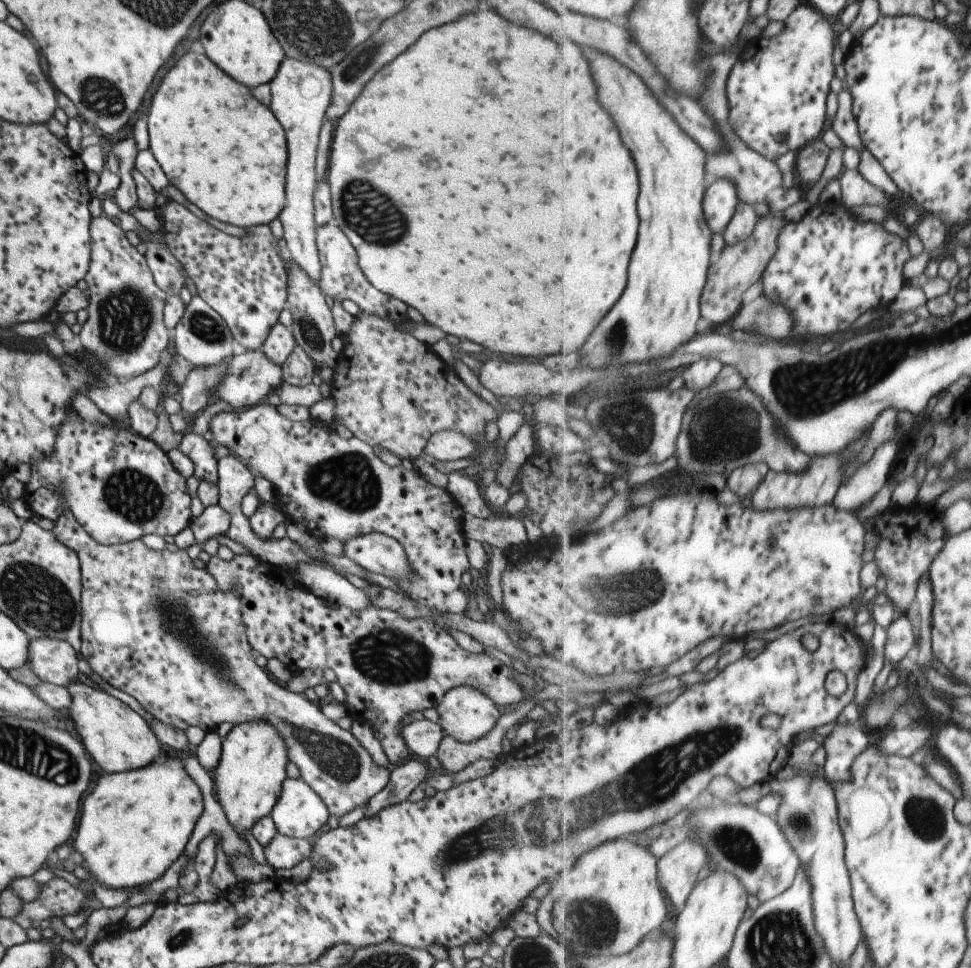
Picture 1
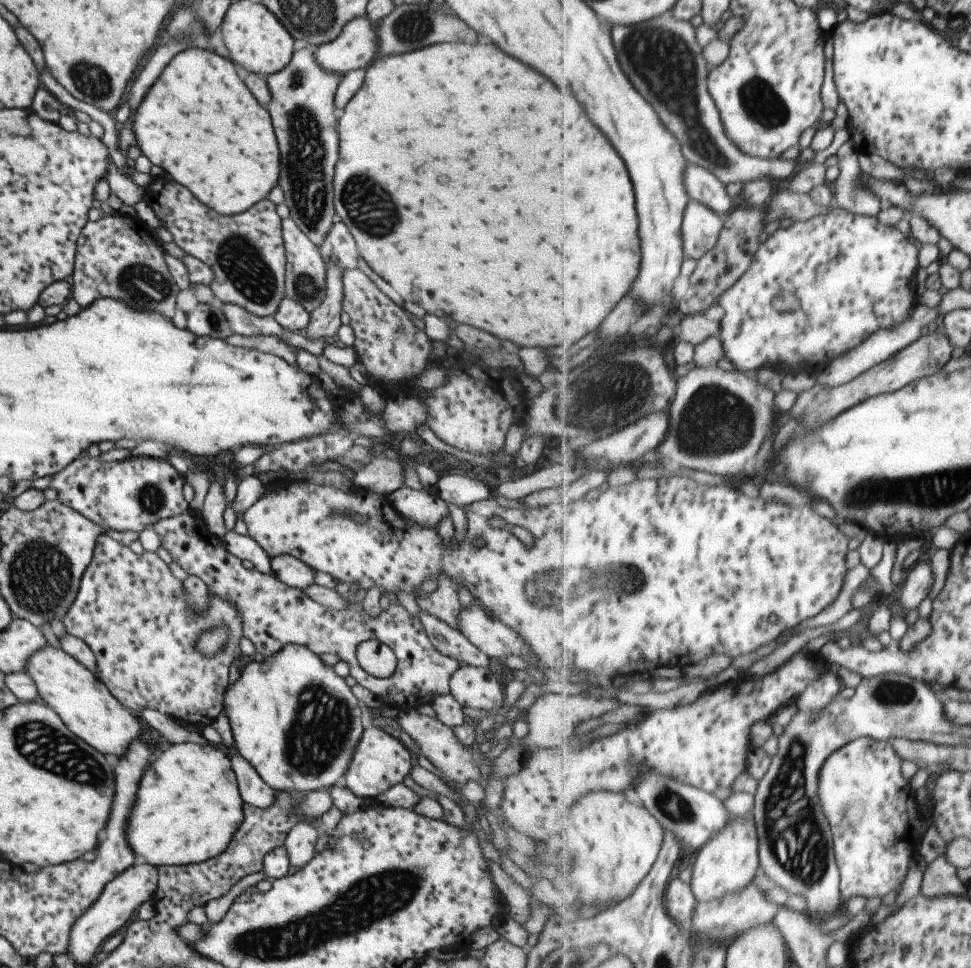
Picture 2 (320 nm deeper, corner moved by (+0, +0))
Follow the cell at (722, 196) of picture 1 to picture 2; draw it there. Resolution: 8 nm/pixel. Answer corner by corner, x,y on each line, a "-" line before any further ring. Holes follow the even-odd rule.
691,200
682,222
682,241
686,259
703,258
719,242
724,218
711,207

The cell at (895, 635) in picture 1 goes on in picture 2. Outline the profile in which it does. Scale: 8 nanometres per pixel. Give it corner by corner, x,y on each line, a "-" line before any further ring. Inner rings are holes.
919,561
902,581
901,606
903,612
919,608
933,588
931,561

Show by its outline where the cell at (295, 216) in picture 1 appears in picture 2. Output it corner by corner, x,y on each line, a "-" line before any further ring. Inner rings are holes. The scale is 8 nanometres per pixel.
366,14
348,20
339,34
332,40
320,44
314,50
318,65
329,72
343,76
346,72
370,64
378,52
378,38
375,27

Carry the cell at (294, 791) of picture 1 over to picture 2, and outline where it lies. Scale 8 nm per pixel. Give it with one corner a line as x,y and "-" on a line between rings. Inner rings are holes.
299,821
284,838
284,849
288,856
289,866
302,869
315,854
315,840
320,832
313,823

